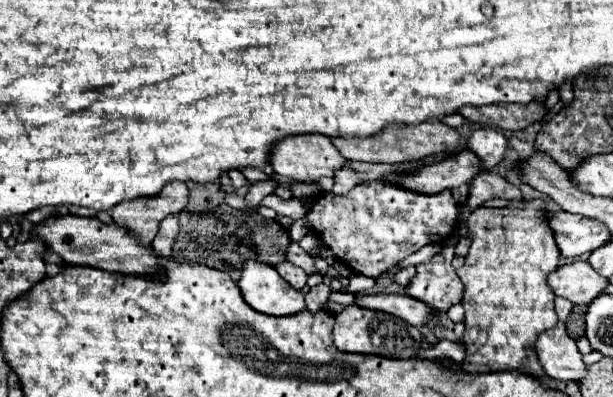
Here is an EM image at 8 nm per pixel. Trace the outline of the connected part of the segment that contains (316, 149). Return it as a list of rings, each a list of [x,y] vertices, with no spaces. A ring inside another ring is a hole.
[[[324,135],[286,137],[286,139],[278,141],[276,145],[272,145],[272,153],[270,153],[268,161],[270,161],[274,173],[278,173],[282,177],[290,177],[300,183],[312,183],[312,181],[318,181],[320,177],[334,177],[334,171],[346,163],[346,159],[340,157],[338,149]],[[296,141],[300,145],[296,145]]]

